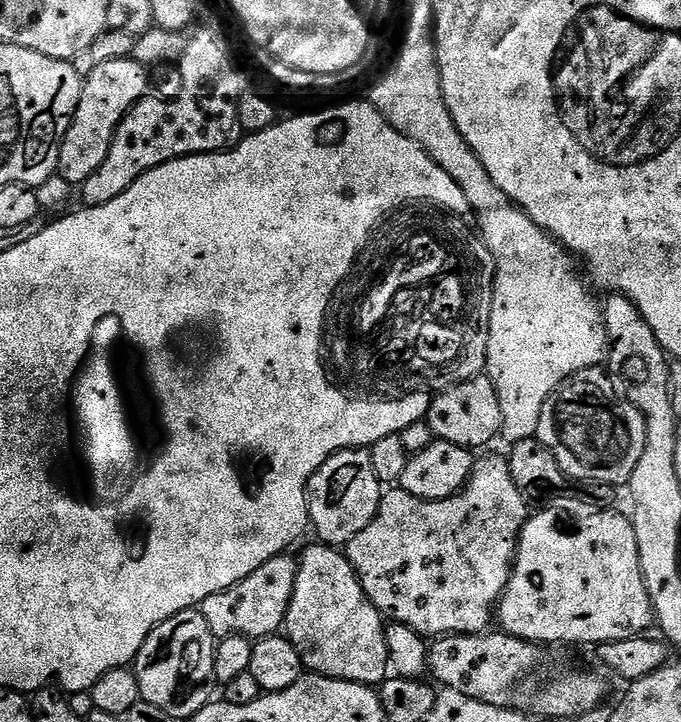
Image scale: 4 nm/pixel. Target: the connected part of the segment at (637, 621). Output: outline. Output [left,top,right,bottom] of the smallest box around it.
[498,508,654,646]

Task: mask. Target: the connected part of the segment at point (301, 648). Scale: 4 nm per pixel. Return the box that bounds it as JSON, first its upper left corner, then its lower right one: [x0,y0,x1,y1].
[284,544,390,686]

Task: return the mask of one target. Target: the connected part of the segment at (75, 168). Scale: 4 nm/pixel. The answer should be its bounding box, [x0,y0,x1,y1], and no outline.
[56,58,150,186]

